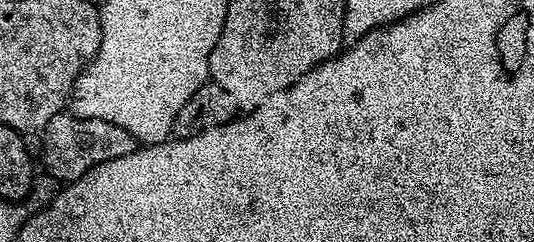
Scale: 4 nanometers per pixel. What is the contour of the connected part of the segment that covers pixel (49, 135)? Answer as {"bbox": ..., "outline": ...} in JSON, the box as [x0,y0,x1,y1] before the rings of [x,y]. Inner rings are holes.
{"bbox":[41,113,137,184],"outline":[[[60,113],[49,117],[49,121],[41,132],[43,138],[43,163],[47,166],[46,174],[56,181],[62,181],[64,184],[79,179],[89,169],[101,165],[110,157],[125,157],[125,153],[133,153],[137,146],[137,141],[128,131],[120,127],[111,127],[109,131],[108,124],[101,122],[100,119],[82,119],[70,113]],[[107,131],[111,133],[111,149],[107,151]]]}

